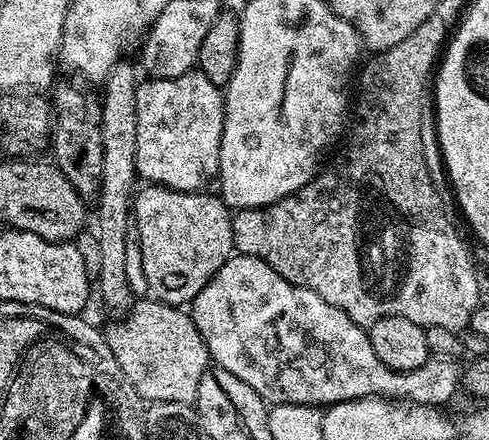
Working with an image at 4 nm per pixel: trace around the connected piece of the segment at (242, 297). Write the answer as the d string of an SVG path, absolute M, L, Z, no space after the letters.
M233 253L232 257L226 260L226 264L222 264L222 268L218 268L216 275L204 285L202 292L198 292L196 299L190 303L190 313L198 332L202 336L202 340L206 344L209 359L219 369L230 372L234 376L238 376L238 380L250 384L250 388L254 388L254 392L258 392L260 398L272 404L298 404L299 406L327 408L333 406L336 402L349 402L355 398L374 397L387 398L401 404L440 408L445 405L443 402L448 402L455 396L456 390L458 394L462 386L461 367L459 365L456 367L457 363L451 358L429 356L426 364L422 364L422 368L414 368L405 374L401 370L386 368L386 364L382 364L382 360L378 360L378 356L374 356L374 347L370 344L365 327L354 324L354 320L350 320L350 316L346 316L346 312L342 312L342 308L334 308L334 304L326 304L326 300L322 300L322 296L318 296L301 286L290 284L290 280L278 276L278 272L274 272L274 268L270 268L270 264L266 264L254 256Z

